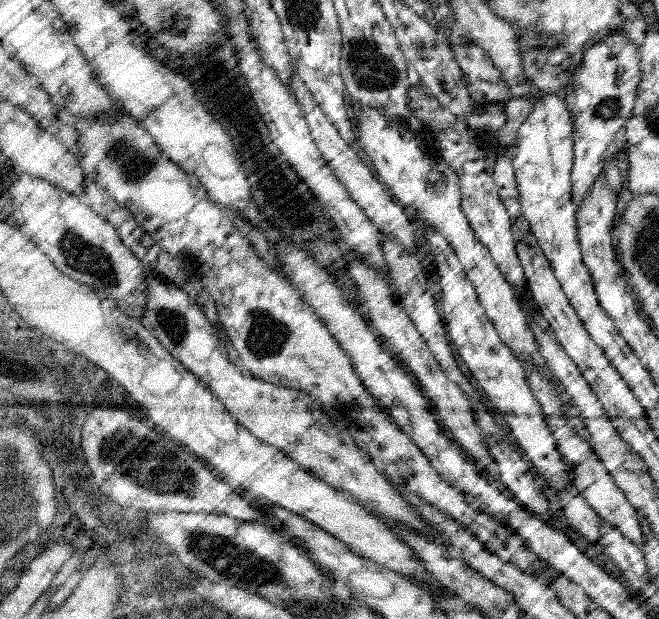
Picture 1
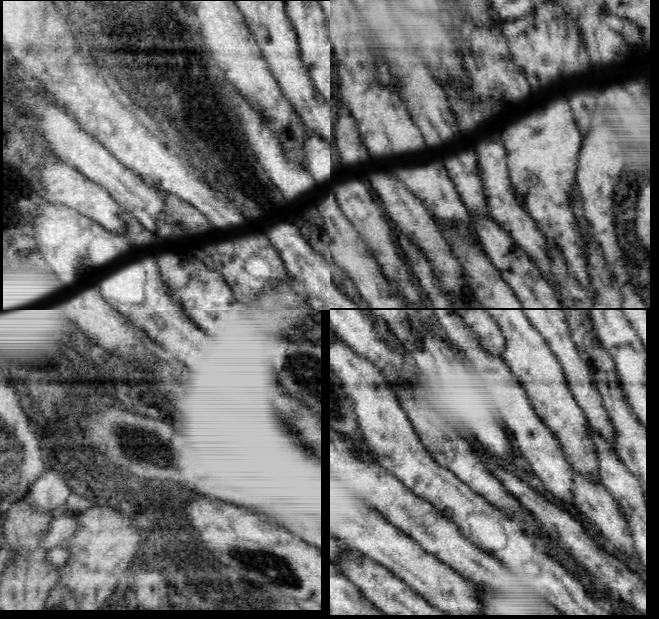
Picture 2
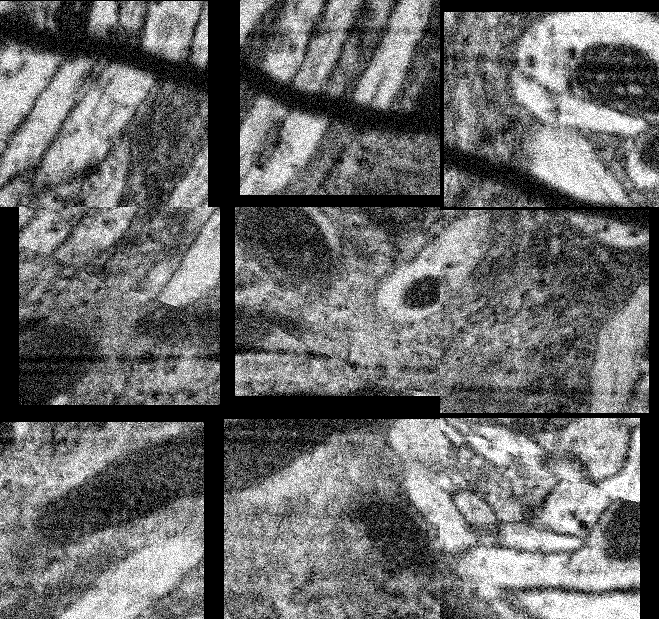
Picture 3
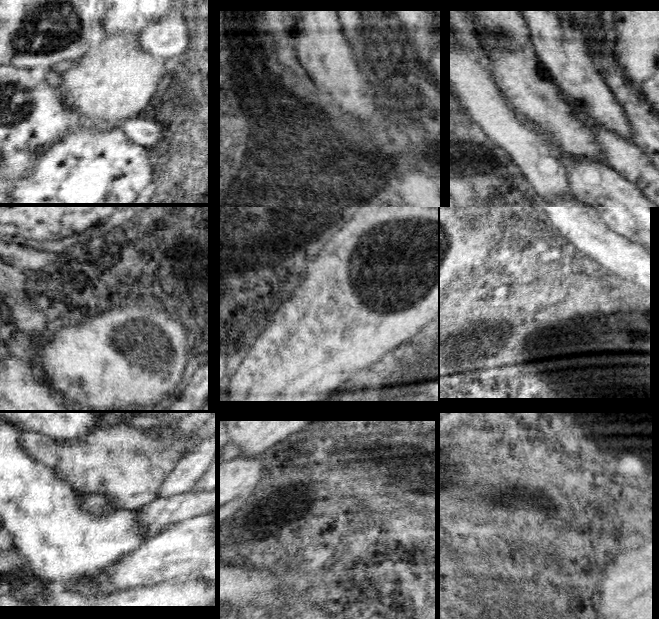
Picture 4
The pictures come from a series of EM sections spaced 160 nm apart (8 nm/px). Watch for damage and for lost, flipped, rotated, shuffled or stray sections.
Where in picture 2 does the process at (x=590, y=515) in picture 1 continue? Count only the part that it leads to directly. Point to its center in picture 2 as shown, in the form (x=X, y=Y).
(x=540, y=446)

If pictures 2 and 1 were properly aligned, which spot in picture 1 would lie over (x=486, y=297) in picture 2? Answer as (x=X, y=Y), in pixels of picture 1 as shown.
(x=494, y=322)

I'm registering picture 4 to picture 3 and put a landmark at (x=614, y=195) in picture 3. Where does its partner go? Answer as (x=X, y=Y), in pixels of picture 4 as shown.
(x=50, y=136)

